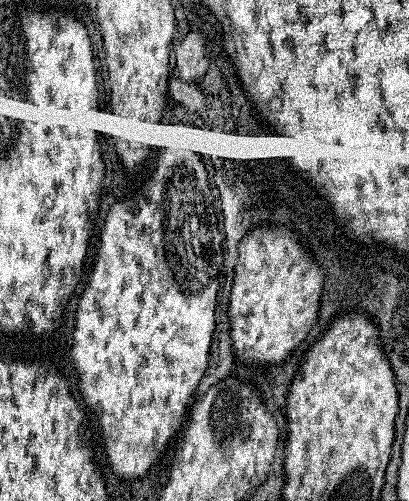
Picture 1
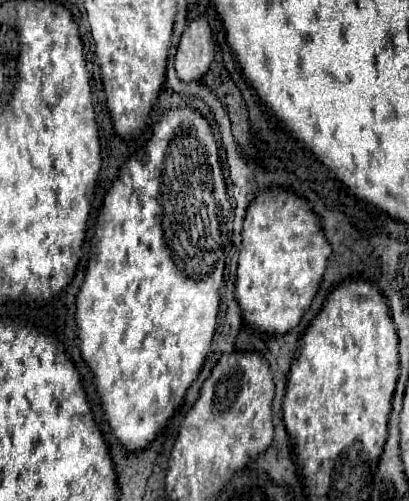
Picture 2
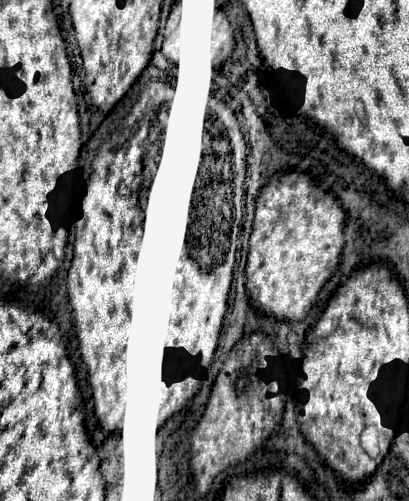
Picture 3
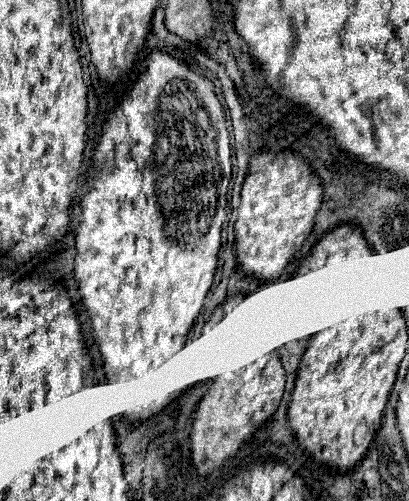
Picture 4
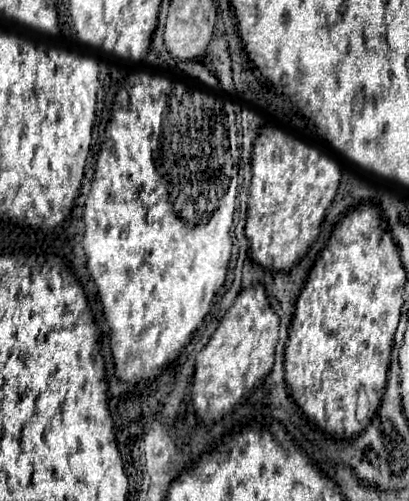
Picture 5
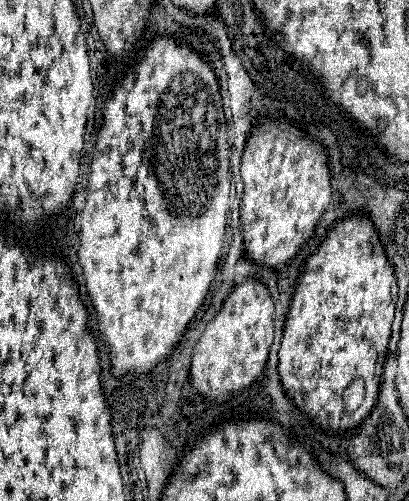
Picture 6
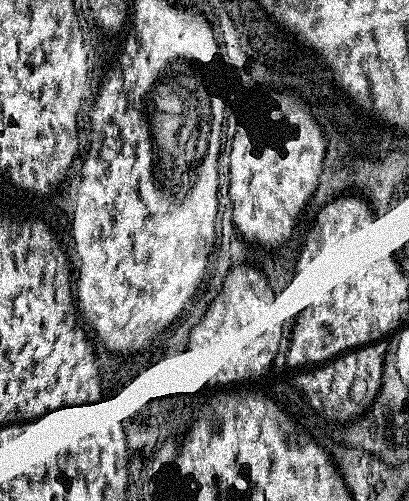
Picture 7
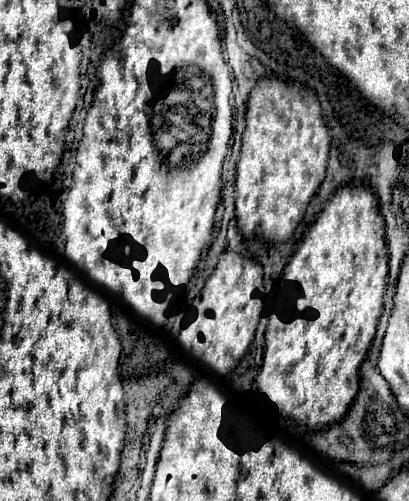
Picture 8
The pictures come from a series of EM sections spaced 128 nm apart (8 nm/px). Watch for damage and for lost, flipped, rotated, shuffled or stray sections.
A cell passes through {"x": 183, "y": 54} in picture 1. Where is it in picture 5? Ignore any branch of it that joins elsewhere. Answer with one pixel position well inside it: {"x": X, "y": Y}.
{"x": 191, "y": 23}

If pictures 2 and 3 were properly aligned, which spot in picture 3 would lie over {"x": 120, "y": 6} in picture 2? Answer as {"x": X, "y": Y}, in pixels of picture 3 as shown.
{"x": 109, "y": 5}

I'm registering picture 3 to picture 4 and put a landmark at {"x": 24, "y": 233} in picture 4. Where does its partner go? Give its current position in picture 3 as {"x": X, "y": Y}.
{"x": 21, "y": 244}

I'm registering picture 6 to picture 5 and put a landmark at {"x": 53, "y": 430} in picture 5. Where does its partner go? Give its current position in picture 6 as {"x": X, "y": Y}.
{"x": 52, "y": 433}

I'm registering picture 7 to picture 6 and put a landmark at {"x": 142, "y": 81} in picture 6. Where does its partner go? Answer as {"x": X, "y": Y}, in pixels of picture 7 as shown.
{"x": 135, "y": 75}

